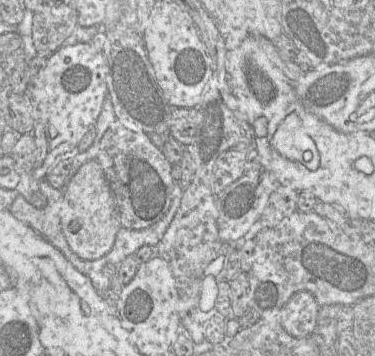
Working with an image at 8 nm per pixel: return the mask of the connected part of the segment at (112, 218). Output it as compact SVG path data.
M97 160L85 162L67 188L61 188L61 228L71 250L81 259L96 260L112 249L121 227L114 195Z

